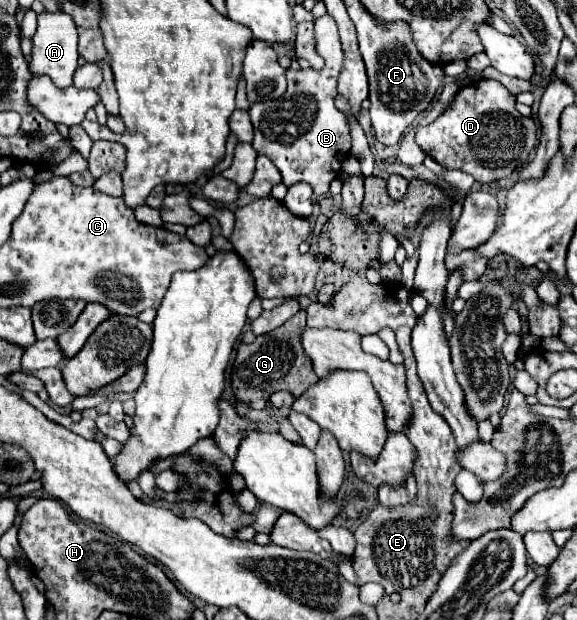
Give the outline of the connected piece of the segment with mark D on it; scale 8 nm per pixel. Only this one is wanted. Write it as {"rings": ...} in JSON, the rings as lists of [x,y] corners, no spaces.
{"rings":[[[479,79],[463,87],[433,123],[419,127],[415,141],[443,167],[465,171],[479,183],[493,183],[511,177],[527,163],[537,143],[537,127],[533,119],[517,113],[515,95],[499,81]]]}

